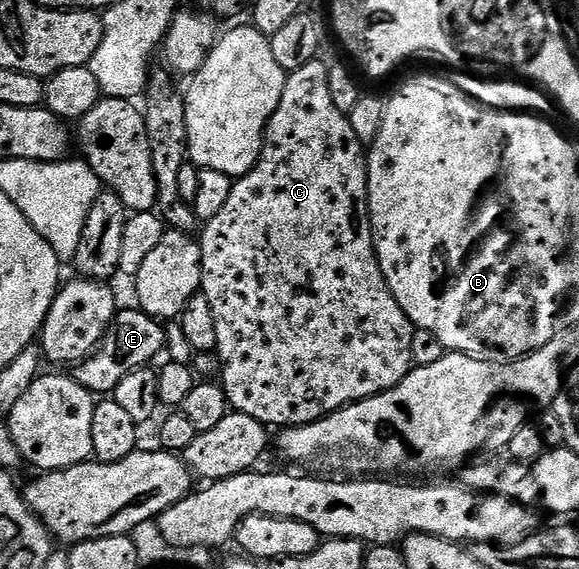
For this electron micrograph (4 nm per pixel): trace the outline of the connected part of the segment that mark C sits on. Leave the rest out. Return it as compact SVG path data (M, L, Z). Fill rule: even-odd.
M320 59L307 62L307 66L299 66L299 70L288 73L285 77L283 98L279 98L279 106L269 119L269 125L265 127L265 144L261 148L261 156L257 159L256 166L234 183L231 198L227 198L223 210L219 210L215 218L204 221L199 232L200 295L205 296L207 302L211 302L211 314L215 314L215 356L221 359L219 383L227 394L232 411L251 414L251 418L255 418L260 424L272 426L274 429L277 427L277 430L300 428L302 424L310 424L330 412L339 411L346 404L354 404L368 396L378 396L388 388L394 388L408 374L413 364L411 338L415 329L407 314L403 314L399 302L395 302L395 294L391 294L383 278L383 270L379 266L377 251L373 245L373 227L369 224L368 198L369 169L366 149L359 142L359 138L355 138L355 130L351 130L348 115L341 112L335 102L331 102L325 64Z

